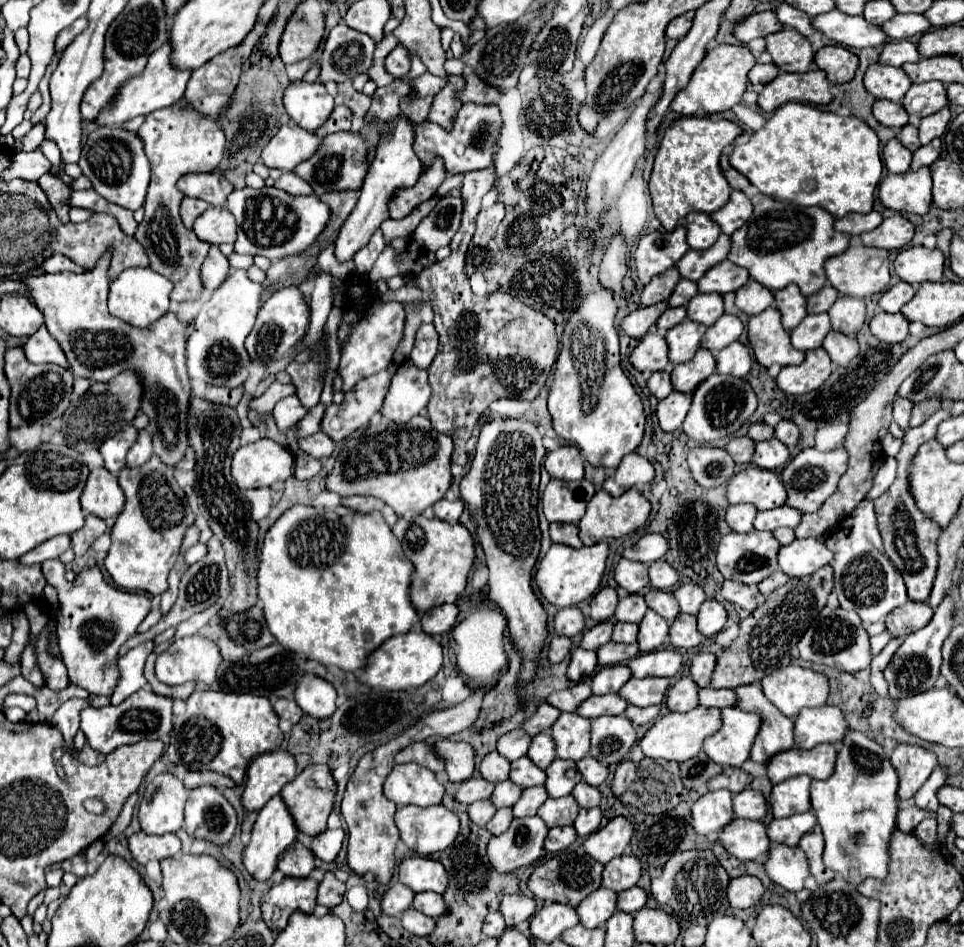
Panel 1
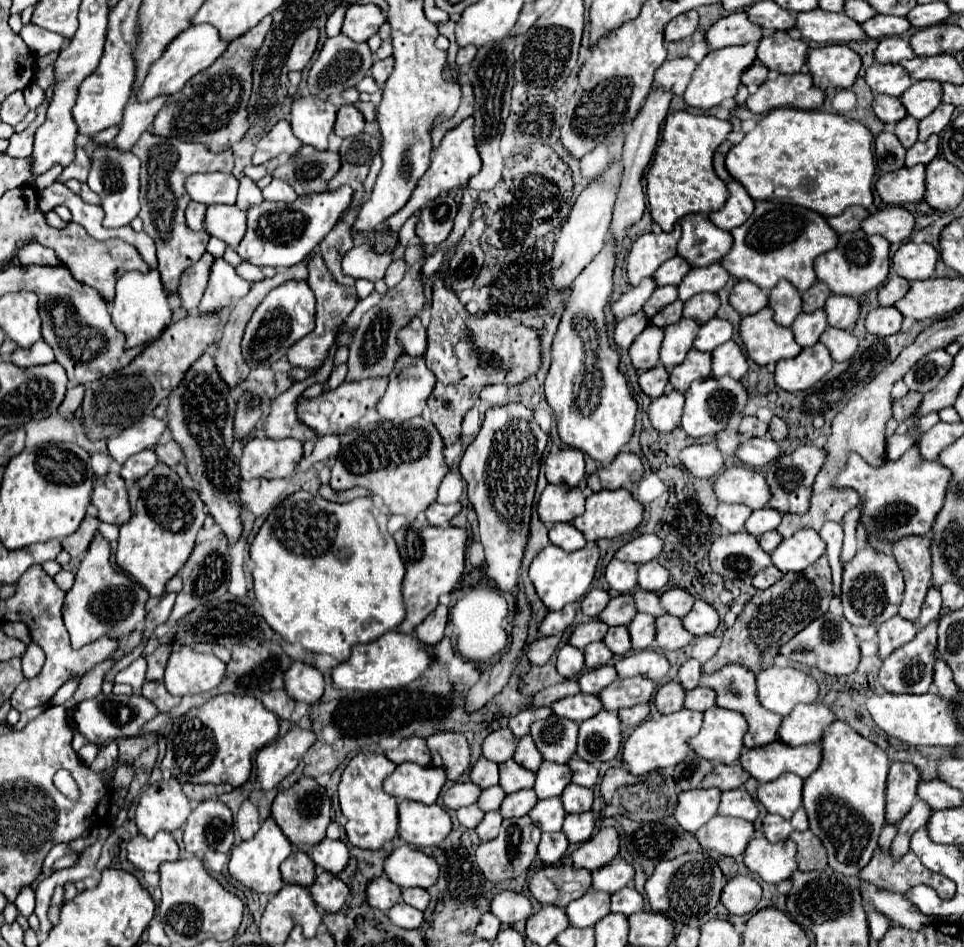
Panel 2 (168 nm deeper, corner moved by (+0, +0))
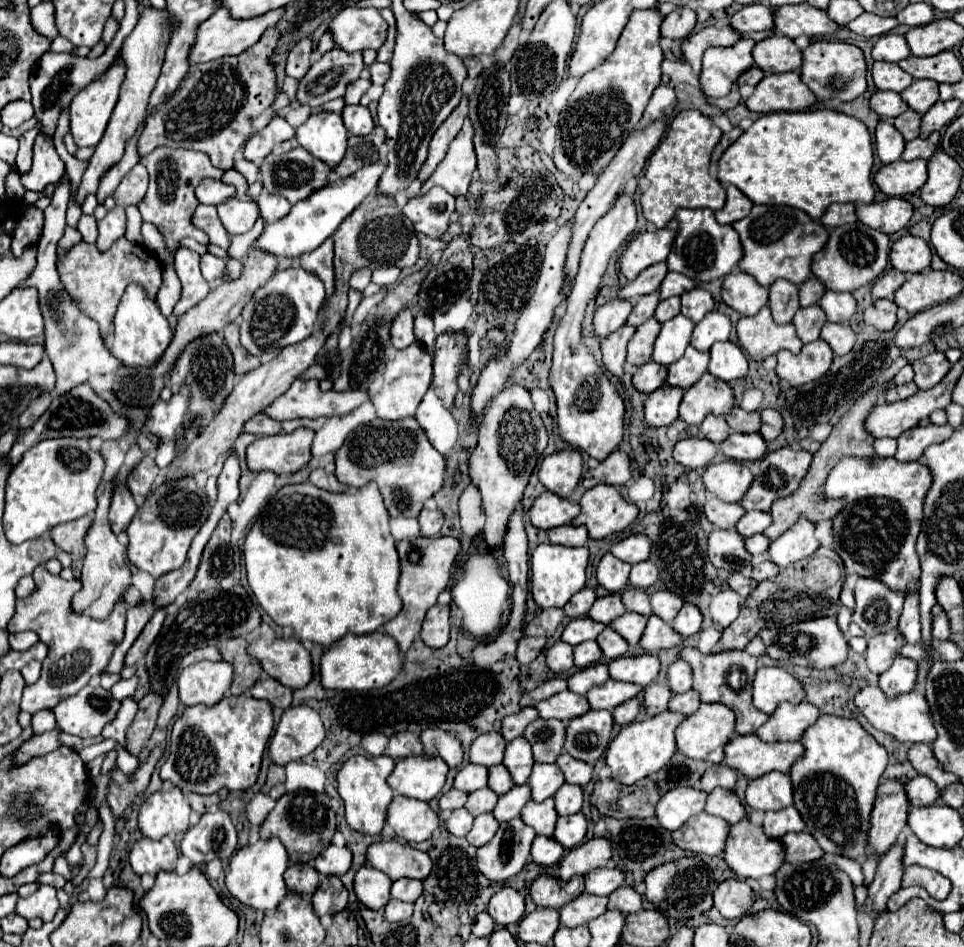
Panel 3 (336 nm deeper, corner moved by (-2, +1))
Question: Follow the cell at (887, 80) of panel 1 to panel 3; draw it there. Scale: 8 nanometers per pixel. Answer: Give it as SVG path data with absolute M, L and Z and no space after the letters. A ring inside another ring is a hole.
M875 62L871 74L879 90L903 92L913 82L913 78L905 70L901 70L899 64L891 64L891 62Z

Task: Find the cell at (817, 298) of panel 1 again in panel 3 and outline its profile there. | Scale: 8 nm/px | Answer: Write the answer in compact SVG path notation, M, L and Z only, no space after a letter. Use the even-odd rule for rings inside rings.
M811 276L809 280L805 280L799 286L799 304L801 306L813 306L819 302L823 292L825 292L825 286L815 276Z

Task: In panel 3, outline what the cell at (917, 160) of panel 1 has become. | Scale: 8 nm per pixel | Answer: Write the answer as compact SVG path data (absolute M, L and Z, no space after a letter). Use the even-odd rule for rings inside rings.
M933 132L929 138L915 138L905 144L903 160L915 160L915 158L925 158L929 160L931 154L939 146L939 132Z

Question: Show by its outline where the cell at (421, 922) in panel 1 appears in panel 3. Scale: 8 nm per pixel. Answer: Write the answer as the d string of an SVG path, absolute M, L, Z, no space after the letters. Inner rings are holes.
M389 900L385 906L385 918L389 922L401 922L407 920L413 914L413 904L401 902L401 900Z

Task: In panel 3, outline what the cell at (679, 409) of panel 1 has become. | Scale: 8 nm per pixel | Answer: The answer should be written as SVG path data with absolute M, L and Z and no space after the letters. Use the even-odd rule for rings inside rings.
M663 384L655 392L651 392L643 404L645 420L649 426L669 426L679 418L679 404L683 398L681 388L673 388L669 384Z

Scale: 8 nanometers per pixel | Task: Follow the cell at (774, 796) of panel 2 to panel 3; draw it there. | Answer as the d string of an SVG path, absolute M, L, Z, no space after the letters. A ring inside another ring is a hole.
M769 772L749 780L745 800L753 810L783 810L793 804L791 778L783 772Z

